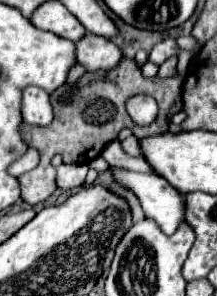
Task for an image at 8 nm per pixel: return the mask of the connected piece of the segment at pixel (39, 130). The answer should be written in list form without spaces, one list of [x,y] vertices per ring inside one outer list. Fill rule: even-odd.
[[[188,51],[178,53],[178,75],[172,79],[158,79],[158,77],[144,79],[140,73],[140,67],[132,59],[124,59],[124,61],[120,61],[120,65],[116,69],[112,69],[108,73],[86,73],[76,85],[66,83],[60,89],[56,89],[56,93],[50,95],[50,101],[54,107],[54,121],[48,127],[36,127],[36,125],[26,125],[26,123],[22,125],[22,137],[28,143],[28,147],[36,147],[40,151],[40,165],[36,169],[32,169],[30,173],[24,173],[18,177],[20,187],[22,187],[22,199],[30,205],[38,205],[38,203],[46,201],[58,189],[56,169],[52,165],[52,157],[58,153],[62,153],[64,159],[72,163],[72,161],[76,161],[76,151],[78,151],[80,163],[88,163],[94,157],[98,157],[102,147],[108,141],[116,139],[124,127],[132,129],[132,133],[138,139],[168,133],[168,111],[180,101],[182,79],[186,75],[192,55],[194,53],[188,53]],[[138,93],[152,95],[160,107],[156,121],[148,127],[134,125],[124,107],[126,97],[138,95]]]

